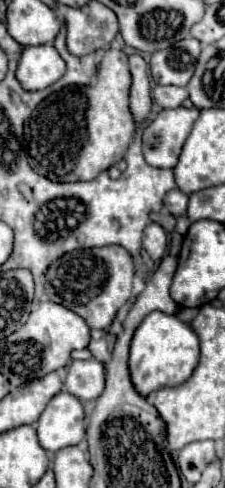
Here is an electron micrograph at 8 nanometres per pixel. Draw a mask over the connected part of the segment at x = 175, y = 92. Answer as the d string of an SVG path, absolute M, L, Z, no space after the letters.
M156 86L152 96L160 108L178 108L188 98L188 90L178 86Z

